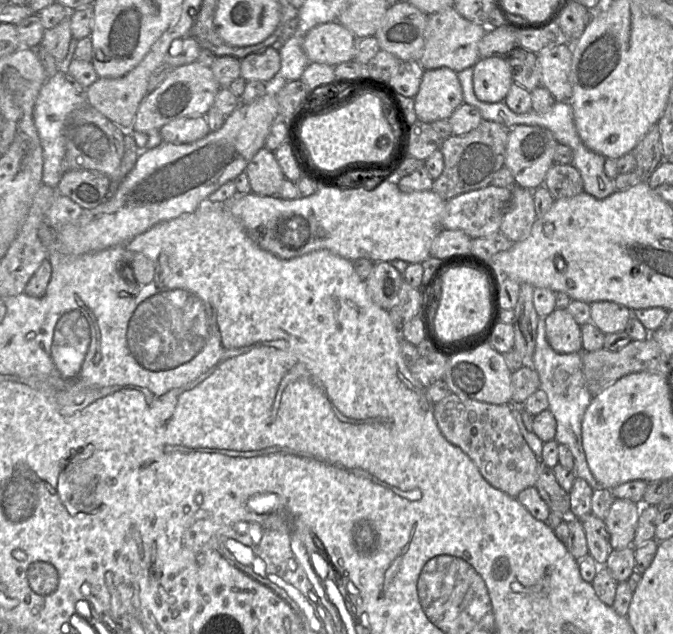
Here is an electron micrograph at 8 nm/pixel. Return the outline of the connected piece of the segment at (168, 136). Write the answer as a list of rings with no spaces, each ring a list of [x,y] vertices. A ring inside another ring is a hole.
[[[206,116],[182,117],[165,124],[160,129],[163,142],[184,144],[205,137],[210,132]]]

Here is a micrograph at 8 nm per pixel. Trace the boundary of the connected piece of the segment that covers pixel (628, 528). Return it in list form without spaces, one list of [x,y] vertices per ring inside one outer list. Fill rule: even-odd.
[[[627,499],[614,500],[603,520],[613,550],[621,550],[632,545],[640,511],[641,503]]]

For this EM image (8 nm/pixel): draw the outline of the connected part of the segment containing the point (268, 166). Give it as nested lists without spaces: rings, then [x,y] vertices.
[[[261,148],[247,165],[245,172],[253,193],[263,196],[278,196],[286,179],[276,160],[274,151]]]

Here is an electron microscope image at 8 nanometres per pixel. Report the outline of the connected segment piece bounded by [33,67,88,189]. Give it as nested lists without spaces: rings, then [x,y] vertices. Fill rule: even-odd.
[[[61,67],[53,77],[48,78],[38,94],[33,118],[43,149],[42,182],[48,186],[57,189],[58,183],[64,172],[62,169],[62,159],[66,152],[66,120],[73,111],[85,106],[86,104],[88,103],[85,95],[77,92],[67,81],[65,67]]]

